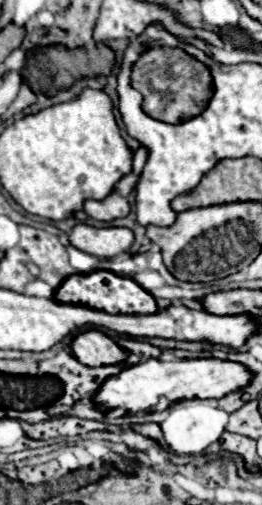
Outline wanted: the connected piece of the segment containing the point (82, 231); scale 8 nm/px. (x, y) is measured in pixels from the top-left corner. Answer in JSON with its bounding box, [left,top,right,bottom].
[70,224,134,258]

